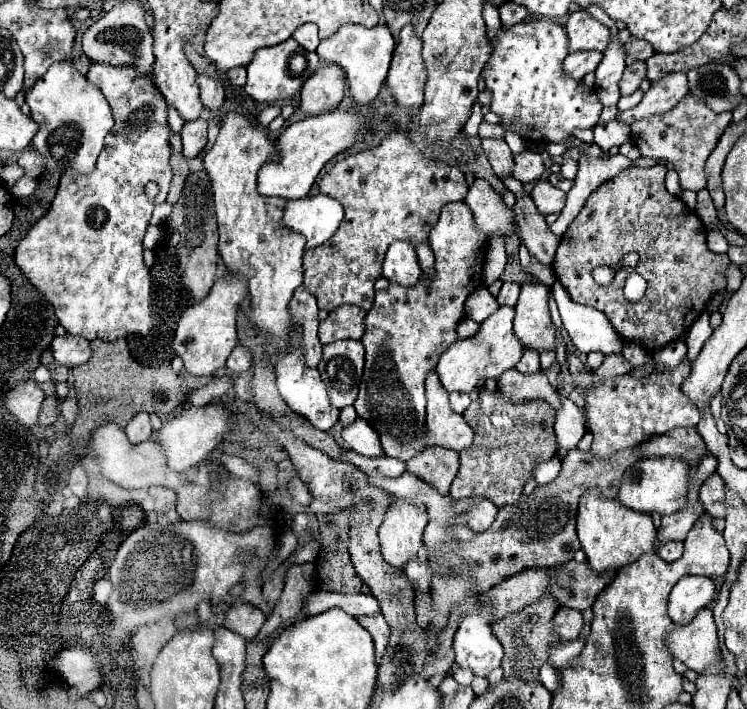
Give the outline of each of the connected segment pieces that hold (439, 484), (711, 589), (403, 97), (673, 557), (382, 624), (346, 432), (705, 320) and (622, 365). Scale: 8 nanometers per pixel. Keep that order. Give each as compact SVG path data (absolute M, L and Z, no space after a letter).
M424 448L418 456L414 456L414 460L406 462L408 472L434 486L442 492L442 496L450 496L450 484L458 472L458 466L458 454L448 452L448 448Z
M684 576L670 592L668 616L676 624L690 624L696 614L712 606L716 584L706 576Z
M404 26L400 30L386 82L400 106L422 106L426 64L422 58L422 40L416 36L414 26Z
M670 542L670 544L664 544L660 550L658 550L658 556L664 560L664 562L676 562L682 558L682 552L684 552L684 546L682 542Z
M380 614L374 620L358 620L358 622L362 622L362 626L372 634L376 656L384 656L384 652L386 652L386 638L390 636L390 628L388 628L384 616Z
M356 418L354 424L346 426L342 430L342 438L344 438L344 442L348 444L350 450L354 450L362 456L368 456L368 458L384 456L376 430L368 422L364 422L362 418Z
M703 312L694 322L688 336L686 336L686 346L688 346L688 360L694 360L704 342L708 340L708 336L712 334L712 328L710 328L710 315L707 312Z
M610 354L610 356L604 358L604 362L600 364L600 368L594 370L594 374L600 376L600 378L614 378L614 376L628 374L632 368L634 368L634 366L632 366L622 354L618 354L618 356Z

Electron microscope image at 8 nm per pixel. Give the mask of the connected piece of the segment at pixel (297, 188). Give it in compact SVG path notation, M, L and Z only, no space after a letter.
M336 108L332 112L310 116L290 124L276 140L278 150L282 150L282 160L276 164L262 166L258 174L258 192L264 196L280 196L286 200L306 198L324 164L330 162L340 152L352 148L358 140L358 134L362 134L366 126L368 126L368 118L352 108L346 110Z

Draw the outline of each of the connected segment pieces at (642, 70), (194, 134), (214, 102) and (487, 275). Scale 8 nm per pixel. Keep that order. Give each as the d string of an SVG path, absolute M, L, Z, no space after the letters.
M638 62L638 64L630 64L624 70L624 76L620 80L620 96L630 96L640 88L642 78L646 76L646 64Z
M198 118L194 122L186 122L182 128L182 144L184 144L184 158L192 160L206 148L208 138L208 122L204 118Z
M198 74L198 84L200 84L200 98L202 104L208 110L218 110L224 102L224 86L206 74Z
M498 234L490 240L488 254L486 254L486 264L484 264L484 286L490 286L492 282L500 280L507 263L505 255L506 238L504 234Z

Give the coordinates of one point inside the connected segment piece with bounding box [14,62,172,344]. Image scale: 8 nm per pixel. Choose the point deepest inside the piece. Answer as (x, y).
(85, 255)

